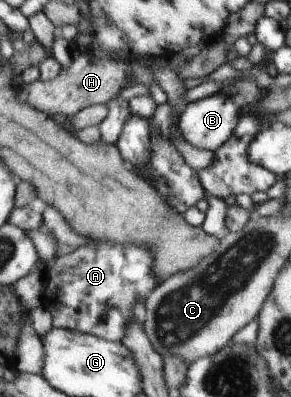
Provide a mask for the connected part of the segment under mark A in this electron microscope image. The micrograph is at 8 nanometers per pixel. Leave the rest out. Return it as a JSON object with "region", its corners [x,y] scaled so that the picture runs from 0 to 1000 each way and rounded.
{"region":[[[296,602],[299,620],[268,630],[216,632],[168,668],[158,773],[179,783],[182,821],[203,829],[241,829],[299,844],[412,864],[430,849],[443,811],[457,809],[454,771],[467,746],[495,756],[557,715],[526,680],[526,642],[498,622],[460,617],[388,617],[340,602]]]}

